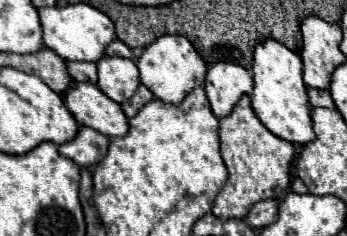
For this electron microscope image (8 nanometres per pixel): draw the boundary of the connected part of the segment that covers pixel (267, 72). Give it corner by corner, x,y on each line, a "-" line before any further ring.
266,40
258,44
254,50
254,90
252,90
252,108
260,122
278,138
288,140
292,144
308,144
312,142
312,118
308,104
308,88
302,80
302,60
296,52
288,50
284,44
276,40

